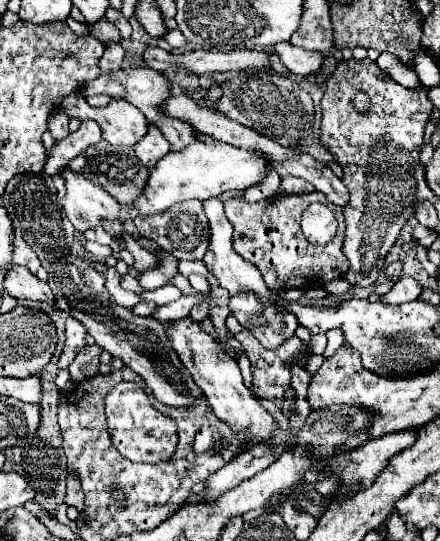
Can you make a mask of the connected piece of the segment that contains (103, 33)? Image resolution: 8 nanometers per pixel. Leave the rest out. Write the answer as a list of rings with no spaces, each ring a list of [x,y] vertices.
[[[102,17],[100,21],[88,25],[88,31],[90,35],[94,35],[96,39],[100,39],[102,43],[106,45],[112,45],[112,43],[118,43],[122,37],[120,37],[120,31],[116,29],[114,23],[110,23],[106,17]]]

